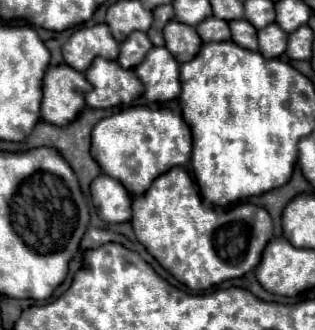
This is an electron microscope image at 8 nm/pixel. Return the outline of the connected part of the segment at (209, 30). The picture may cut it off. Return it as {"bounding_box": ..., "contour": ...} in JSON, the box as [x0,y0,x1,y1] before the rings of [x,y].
{"bounding_box":[196,17,230,43],"contour":[[[208,17],[204,19],[196,31],[200,33],[200,39],[204,43],[208,41],[230,41],[230,29],[228,29],[228,23],[226,21],[220,21],[218,17]]]}

